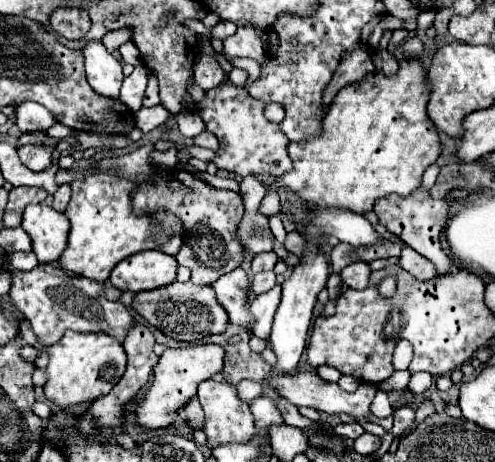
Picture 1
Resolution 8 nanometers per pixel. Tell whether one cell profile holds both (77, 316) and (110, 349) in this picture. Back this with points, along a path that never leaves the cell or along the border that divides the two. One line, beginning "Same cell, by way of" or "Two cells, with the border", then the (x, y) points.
Two cells, with the border (44, 345), (52, 345), (59, 342), (65, 331), (69, 329), (82, 334), (104, 333), (123, 343)

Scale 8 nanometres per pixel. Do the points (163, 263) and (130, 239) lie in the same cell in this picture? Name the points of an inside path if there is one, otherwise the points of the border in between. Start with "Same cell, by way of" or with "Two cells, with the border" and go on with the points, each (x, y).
Two cells, with the border (108, 284), (112, 270), (122, 260), (138, 252), (161, 250), (166, 252), (166, 254), (176, 257)

